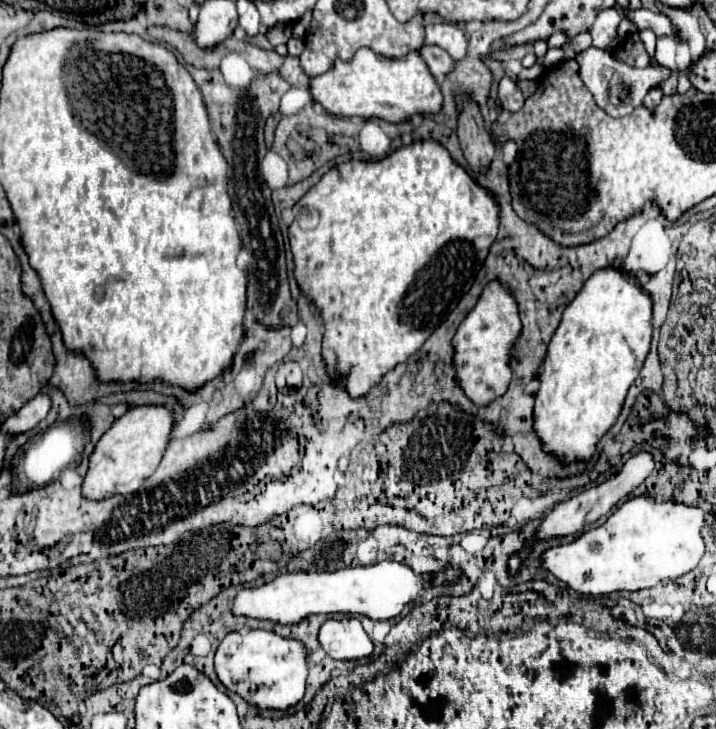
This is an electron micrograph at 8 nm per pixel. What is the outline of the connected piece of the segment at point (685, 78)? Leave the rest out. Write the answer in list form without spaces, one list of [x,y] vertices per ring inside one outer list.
[[[691,61],[684,68],[684,71],[682,70],[682,71],[678,72],[678,75],[677,75],[677,79],[678,79],[677,93],[679,93],[680,95],[682,95],[682,93],[686,93],[686,91],[688,91],[688,89],[690,89],[690,87],[691,87],[688,69],[690,69],[690,67],[692,67],[692,65],[694,65],[694,63],[696,63],[696,61]]]

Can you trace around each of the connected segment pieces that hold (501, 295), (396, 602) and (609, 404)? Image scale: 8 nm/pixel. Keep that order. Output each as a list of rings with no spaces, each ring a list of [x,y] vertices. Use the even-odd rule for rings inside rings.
[[[498,279],[490,281],[484,287],[478,303],[460,323],[452,339],[454,369],[456,369],[454,381],[462,387],[464,395],[474,405],[486,407],[508,391],[512,379],[512,369],[508,363],[512,357],[514,343],[520,337],[520,331],[522,331],[522,321],[518,315],[518,303],[514,295]]]
[[[378,561],[366,567],[340,569],[334,573],[320,573],[320,575],[308,575],[304,571],[286,573],[262,587],[242,589],[234,599],[232,611],[236,615],[246,615],[254,619],[270,619],[282,625],[298,623],[300,619],[312,613],[336,613],[336,611],[366,615],[374,621],[386,621],[386,619],[398,617],[408,603],[412,603],[424,589],[428,589],[436,581],[454,585],[460,581],[460,577],[462,577],[462,571],[450,563],[440,575],[434,575],[434,573],[416,573],[410,565],[396,563],[396,561]]]
[[[616,267],[596,271],[576,299],[566,307],[558,329],[554,331],[548,353],[540,369],[540,389],[534,405],[534,433],[538,435],[546,453],[554,455],[560,463],[570,465],[574,461],[588,461],[596,453],[598,441],[616,423],[626,393],[636,381],[640,367],[650,349],[652,337],[652,299],[642,293],[642,287]]]

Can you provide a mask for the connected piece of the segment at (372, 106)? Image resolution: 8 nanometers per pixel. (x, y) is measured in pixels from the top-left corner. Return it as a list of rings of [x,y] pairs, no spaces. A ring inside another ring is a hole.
[[[360,49],[350,63],[336,61],[330,71],[310,79],[312,97],[326,111],[342,117],[384,119],[404,123],[414,115],[430,115],[442,109],[442,91],[418,51],[400,59],[376,55],[372,49]]]

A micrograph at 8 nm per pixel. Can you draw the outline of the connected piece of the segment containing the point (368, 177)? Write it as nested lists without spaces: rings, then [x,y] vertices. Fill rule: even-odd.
[[[416,141],[406,147],[396,149],[386,159],[380,161],[346,161],[342,165],[332,167],[294,207],[294,221],[288,227],[290,251],[294,255],[294,277],[298,281],[300,291],[314,301],[320,317],[324,321],[324,343],[322,343],[322,359],[328,367],[332,357],[334,361],[334,377],[346,389],[352,399],[364,397],[372,387],[376,387],[382,377],[392,371],[396,365],[404,363],[412,357],[428,339],[428,335],[440,327],[450,311],[458,305],[462,295],[472,287],[490,245],[498,235],[498,203],[492,193],[482,189],[460,165],[456,165],[450,153],[436,141]]]

